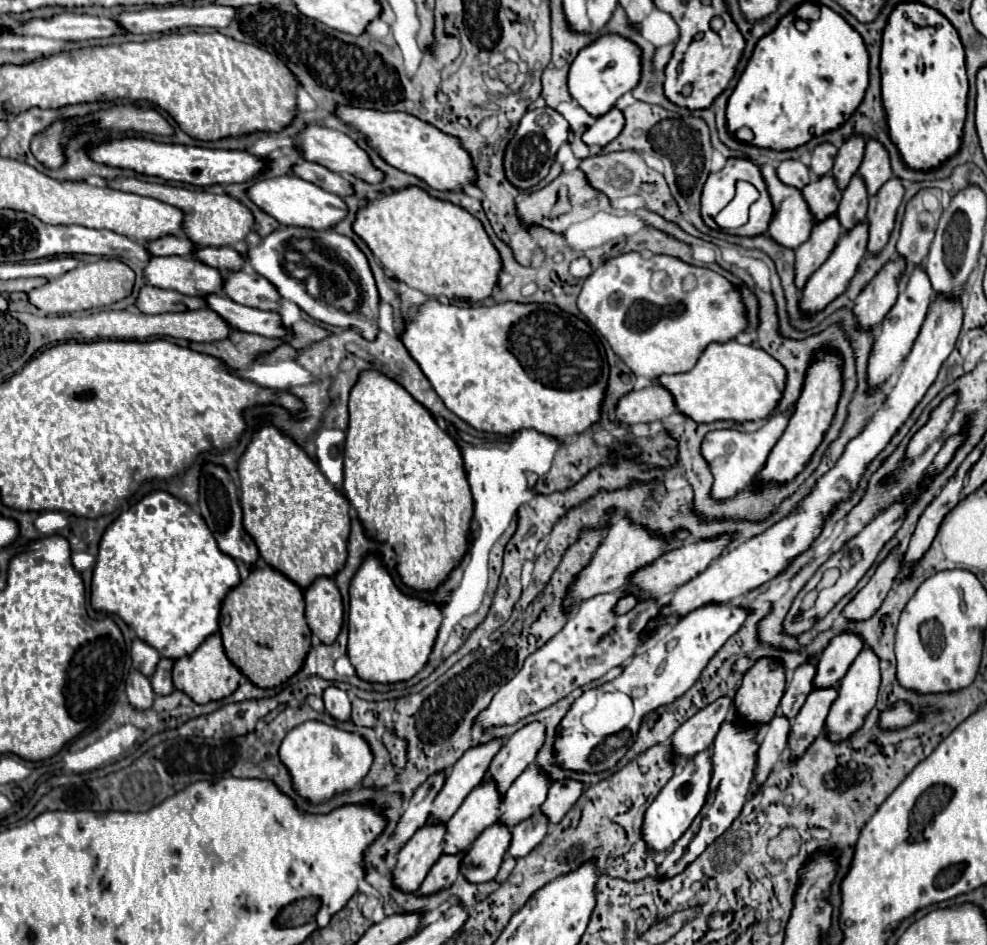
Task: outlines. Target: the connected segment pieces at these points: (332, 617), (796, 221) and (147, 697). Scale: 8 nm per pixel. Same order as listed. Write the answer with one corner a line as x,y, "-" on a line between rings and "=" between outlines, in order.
316,577
310,587
304,589
306,619
312,633
322,643
334,643
342,629
344,607
340,591
332,577
=
766,163
760,171
774,203
774,217
768,227
768,235
786,249
798,249
804,241
808,241
814,227
808,205
796,187
784,185
776,177
776,171
770,163
=
130,671
126,679
126,693
128,693
128,701
136,709
148,709
154,701
154,689
150,685
150,679
144,677
140,671

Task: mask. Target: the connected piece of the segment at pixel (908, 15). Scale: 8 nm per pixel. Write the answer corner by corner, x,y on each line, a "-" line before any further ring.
900,3
892,11
888,25
884,29
880,73
882,73
882,103
886,111
888,133
902,161
914,171
940,169
944,161
960,153
966,119
966,99
968,99
966,59
956,29
936,9
930,9
922,3

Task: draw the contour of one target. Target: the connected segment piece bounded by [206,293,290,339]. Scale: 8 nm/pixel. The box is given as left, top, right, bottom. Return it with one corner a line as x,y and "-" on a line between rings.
218,293
206,295
206,305
234,329
258,333
270,339
280,339
284,335
290,335
290,329
282,327
280,315
274,311
252,309
252,307
234,303
232,299

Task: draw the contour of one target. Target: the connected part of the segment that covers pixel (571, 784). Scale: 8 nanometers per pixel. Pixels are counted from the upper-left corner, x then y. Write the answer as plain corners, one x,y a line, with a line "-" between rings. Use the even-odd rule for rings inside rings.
562,779
552,783
548,791
548,799
540,807
542,813
546,813
546,817
550,819
550,823
558,823
568,813
568,809
580,799
582,789
584,783
576,779

